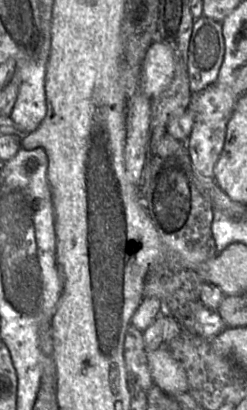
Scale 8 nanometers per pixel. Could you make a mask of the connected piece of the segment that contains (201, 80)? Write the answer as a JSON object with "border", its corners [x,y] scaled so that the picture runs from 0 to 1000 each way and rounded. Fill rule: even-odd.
{"border":[[[814,39],[785,51],[761,120],[773,229],[879,198],[911,132],[899,56]]]}

